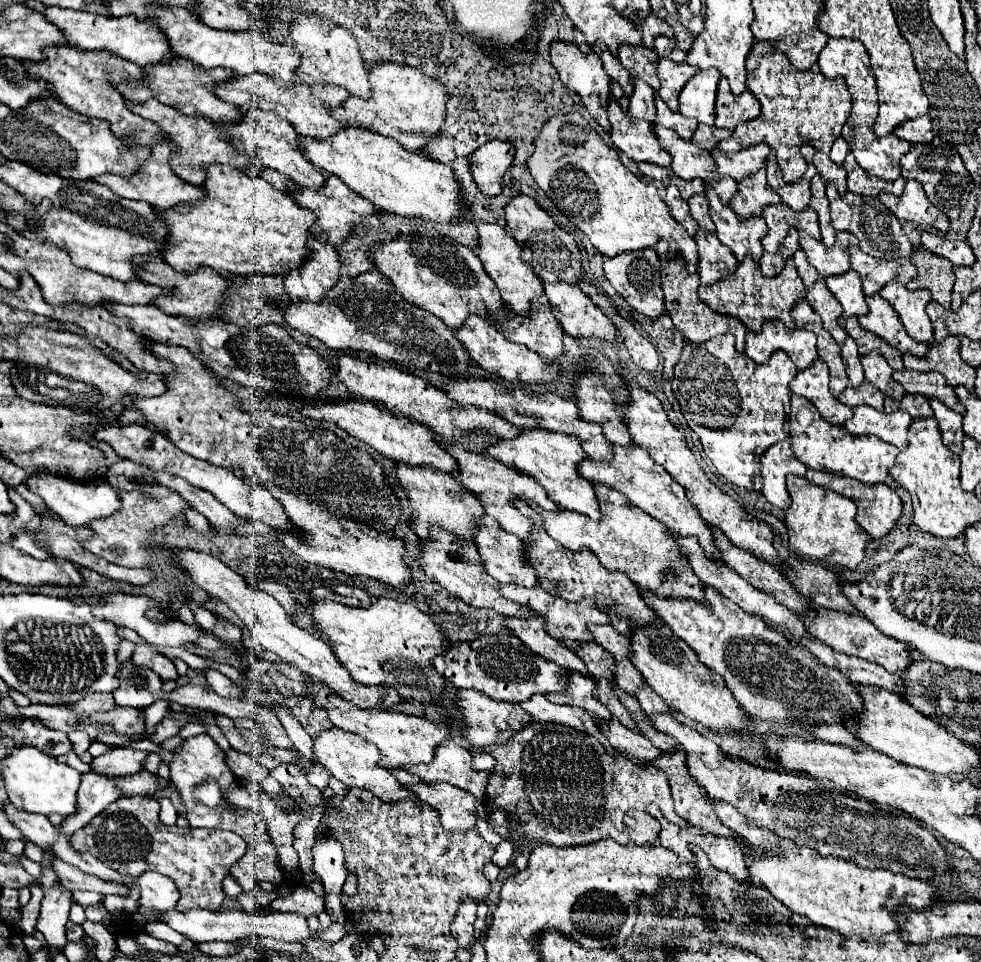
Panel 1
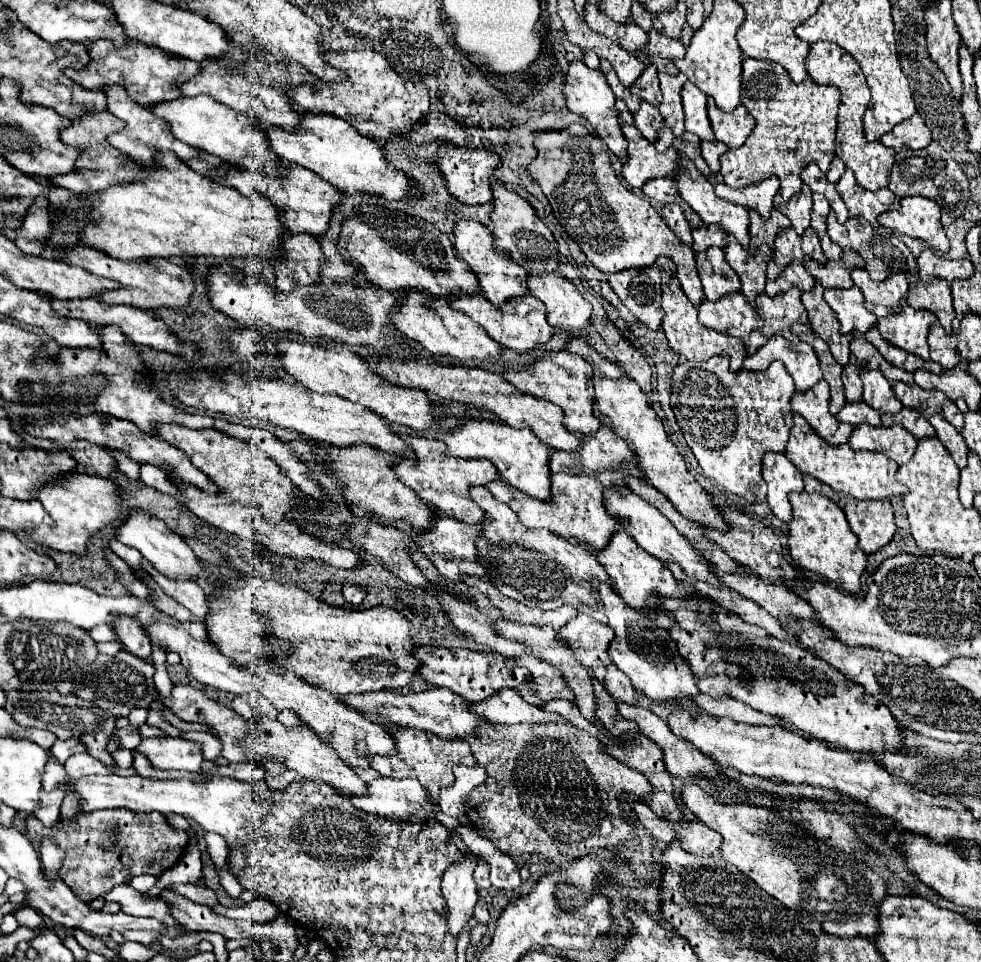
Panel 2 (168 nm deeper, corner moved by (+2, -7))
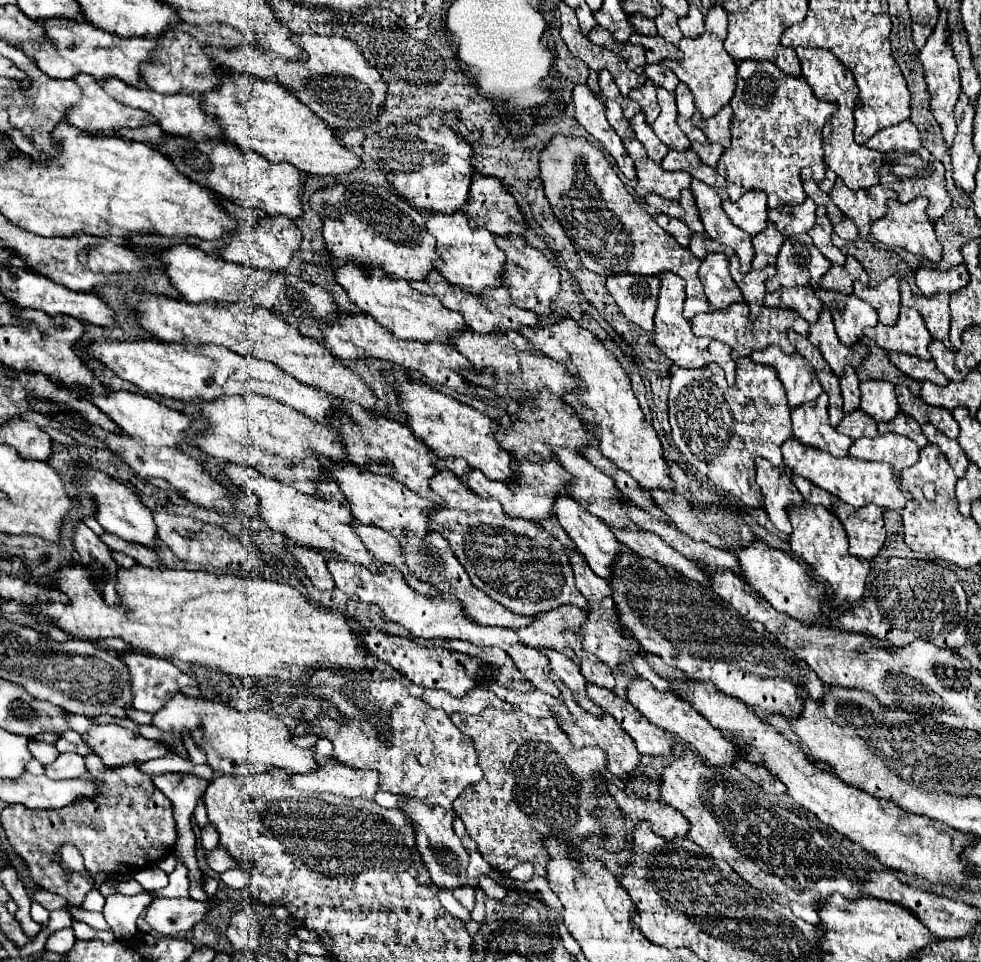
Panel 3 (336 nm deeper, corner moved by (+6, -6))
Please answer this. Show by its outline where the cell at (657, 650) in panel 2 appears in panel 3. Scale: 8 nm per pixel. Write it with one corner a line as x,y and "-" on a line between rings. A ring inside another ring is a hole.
567,546
565,552
569,554
569,562
573,566
573,574
575,574
575,582
579,592
585,596
585,600
589,602
589,610
587,610
587,618
579,628
579,636
583,640
583,650
595,654
601,662
605,662
607,666
617,666
621,662
627,662
631,656
639,654
639,646
637,642
625,632
621,632
621,628
617,626
617,614
613,610
613,598
611,598
611,588
607,586
607,582
593,574
593,570
589,570
585,558
581,558
581,554
575,550
575,546

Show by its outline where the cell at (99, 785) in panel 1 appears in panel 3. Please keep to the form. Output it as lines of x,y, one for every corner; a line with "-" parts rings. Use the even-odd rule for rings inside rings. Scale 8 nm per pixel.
29,738
29,752
31,752
33,758
37,758
41,764
51,764
51,762
59,756
55,744
37,742
37,740
33,740
33,738

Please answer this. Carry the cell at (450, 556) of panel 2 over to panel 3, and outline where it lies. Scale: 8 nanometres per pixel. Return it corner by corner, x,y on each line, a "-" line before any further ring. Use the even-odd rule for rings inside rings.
317,456
321,462
321,468
325,474
329,474
341,488
345,500
351,504
353,516
363,522
363,524
375,524
383,528
385,532
399,536
399,534
409,534
413,532
415,536
425,536
429,532
429,516
423,514
423,510
431,510
433,502
413,494
405,484
397,482
395,478
389,476
379,476
371,474
367,470
361,470
355,464
335,464
325,456

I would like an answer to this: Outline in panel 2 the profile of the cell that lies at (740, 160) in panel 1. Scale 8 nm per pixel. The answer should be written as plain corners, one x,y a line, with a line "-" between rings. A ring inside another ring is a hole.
771,175
769,179
763,179
761,183
753,183
749,187
741,187
741,189
725,187
725,183
715,185
715,193
721,199
755,209
761,213
763,219
769,219
769,211
773,207
773,197
775,197
777,189
779,189
779,183
777,183
775,175

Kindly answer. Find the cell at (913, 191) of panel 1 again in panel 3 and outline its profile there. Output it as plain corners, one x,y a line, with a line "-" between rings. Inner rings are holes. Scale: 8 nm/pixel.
915,198
909,204
901,204
897,200
891,200
887,206
887,214
871,224
871,236
885,246
903,248
911,254
923,256
925,260
929,260
933,264
939,264
941,244
935,238
935,230
933,230
933,224
929,222
929,218
925,214
925,208
927,208
927,198

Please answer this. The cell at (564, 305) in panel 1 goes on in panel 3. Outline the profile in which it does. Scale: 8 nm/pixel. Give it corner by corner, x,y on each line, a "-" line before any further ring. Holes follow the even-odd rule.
519,236
495,238
495,242
507,256
501,280
505,282
505,288
509,288
513,302
519,308
535,312
537,316
551,316
551,298
559,294
559,270
557,270
557,266
551,264
537,248
529,246

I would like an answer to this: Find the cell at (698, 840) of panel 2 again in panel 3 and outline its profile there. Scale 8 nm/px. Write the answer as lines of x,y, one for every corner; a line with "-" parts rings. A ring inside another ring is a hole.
609,784
607,790
617,800
621,810
627,808
625,812
637,814
637,816
641,816
641,820
651,822
651,830
657,836
671,840
673,836
685,836
691,828
687,818
681,812
673,810
671,806
667,806
661,800
649,800
649,796
639,796
639,794
633,794
633,792
619,790
615,784
-
625,800
629,800
631,806
627,806

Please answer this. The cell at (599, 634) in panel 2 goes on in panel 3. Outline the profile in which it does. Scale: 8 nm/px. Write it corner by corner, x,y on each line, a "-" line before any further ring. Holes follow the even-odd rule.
563,604
547,612
539,612
535,620
523,628
513,628
519,632
519,642
533,648
551,648
567,658
573,658
575,652
565,644
563,630
579,628
585,620
585,612
573,604

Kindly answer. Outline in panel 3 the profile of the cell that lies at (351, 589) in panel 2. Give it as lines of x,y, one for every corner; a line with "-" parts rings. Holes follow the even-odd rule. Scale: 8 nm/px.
329,558
327,560
327,568
335,580
335,586
345,592
349,598
361,600
361,602
369,602
369,604
377,604
385,618
391,622
401,624
405,630
409,630
415,638
425,638
425,640
465,640
471,642
475,646
497,646
501,650
505,650
515,668
539,690
561,698
561,694
557,692
557,686
547,678
549,672
549,662
547,658
531,646
523,646
519,642
519,636
515,630
511,628
497,628
497,626
483,626
477,624
473,620
469,620
465,616
465,612
461,610
461,604
455,598
443,596
443,598
425,598
423,594
417,594
413,588
409,588
409,584
403,580
403,574
399,570
395,570
393,566
387,564
379,564
379,572
373,574
369,572
365,566
359,564
351,564
345,560
337,560
337,558

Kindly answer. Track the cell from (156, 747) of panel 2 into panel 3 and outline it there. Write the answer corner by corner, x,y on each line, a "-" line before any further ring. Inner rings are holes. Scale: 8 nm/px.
117,724
93,726
81,734
83,742
97,754
105,766
125,766
131,762
147,762
167,754
165,746
155,740
141,738
133,730
121,728

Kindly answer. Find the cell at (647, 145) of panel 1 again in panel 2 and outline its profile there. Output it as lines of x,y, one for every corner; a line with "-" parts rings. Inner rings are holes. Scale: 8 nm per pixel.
631,129
629,133
629,155
623,163
623,177
629,187
643,187
645,181
657,177
675,177
679,159
673,147
659,153
655,145
649,143
643,135
639,137
635,129

